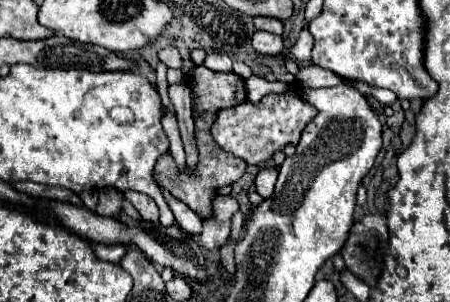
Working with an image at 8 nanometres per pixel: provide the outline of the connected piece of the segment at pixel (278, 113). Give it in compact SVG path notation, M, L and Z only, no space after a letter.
M267 95L259 103L245 101L231 109L217 111L217 119L211 125L211 135L223 151L239 155L251 165L259 165L287 143L297 143L305 125L315 117L315 109L295 95Z

